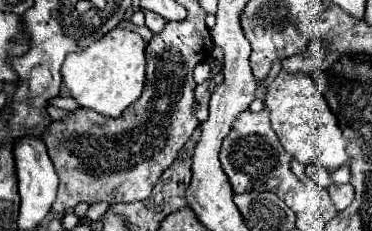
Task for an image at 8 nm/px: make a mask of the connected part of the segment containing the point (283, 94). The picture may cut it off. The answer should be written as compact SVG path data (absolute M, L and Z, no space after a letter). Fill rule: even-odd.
M280 72L264 94L264 106L270 110L272 130L292 158L302 164L316 162L326 170L336 170L348 162L348 142L338 128L336 116L308 74L298 72L298 76L290 76L288 72Z

